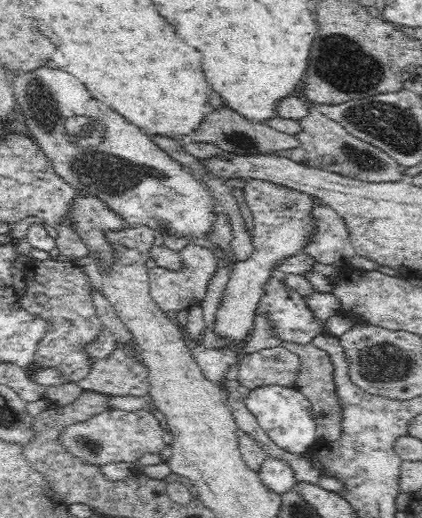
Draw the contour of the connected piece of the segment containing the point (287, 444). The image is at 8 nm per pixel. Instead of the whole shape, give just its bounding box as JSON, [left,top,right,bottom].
[244,385,317,454]

